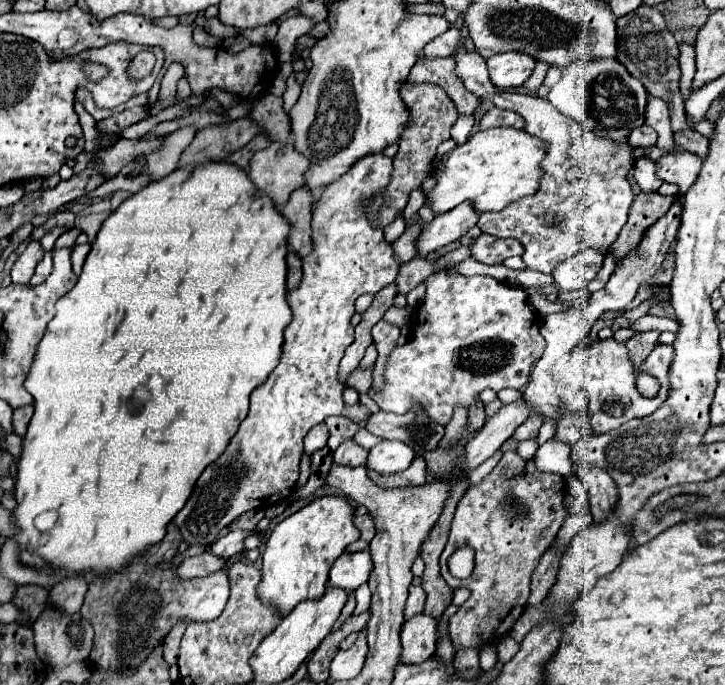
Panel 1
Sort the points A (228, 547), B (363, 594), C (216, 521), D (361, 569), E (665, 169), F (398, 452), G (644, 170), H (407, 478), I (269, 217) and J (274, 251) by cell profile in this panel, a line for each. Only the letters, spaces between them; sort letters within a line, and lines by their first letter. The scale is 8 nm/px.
A
B
C
D
E
F
G
H
I J

